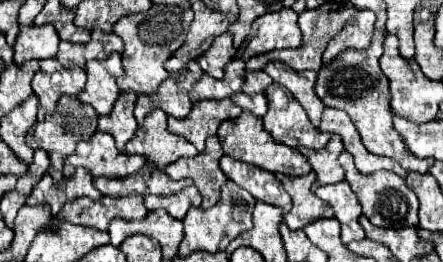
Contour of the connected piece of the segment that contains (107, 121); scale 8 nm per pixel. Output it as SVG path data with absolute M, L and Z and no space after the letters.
M132 90L122 92L120 98L116 100L112 112L98 118L98 130L112 134L118 150L124 150L126 142L134 136L134 132L138 128L138 122L134 118L136 98L138 98L138 94Z

